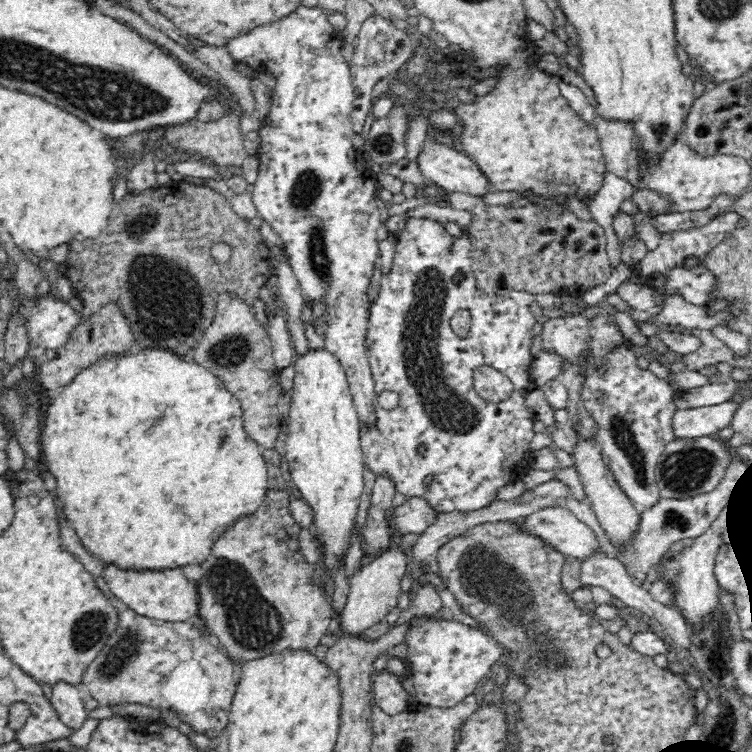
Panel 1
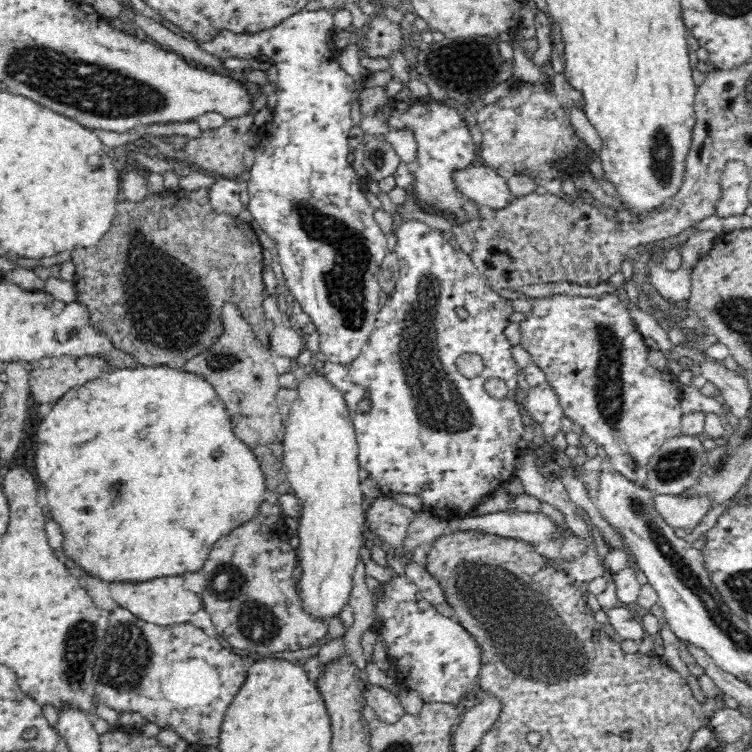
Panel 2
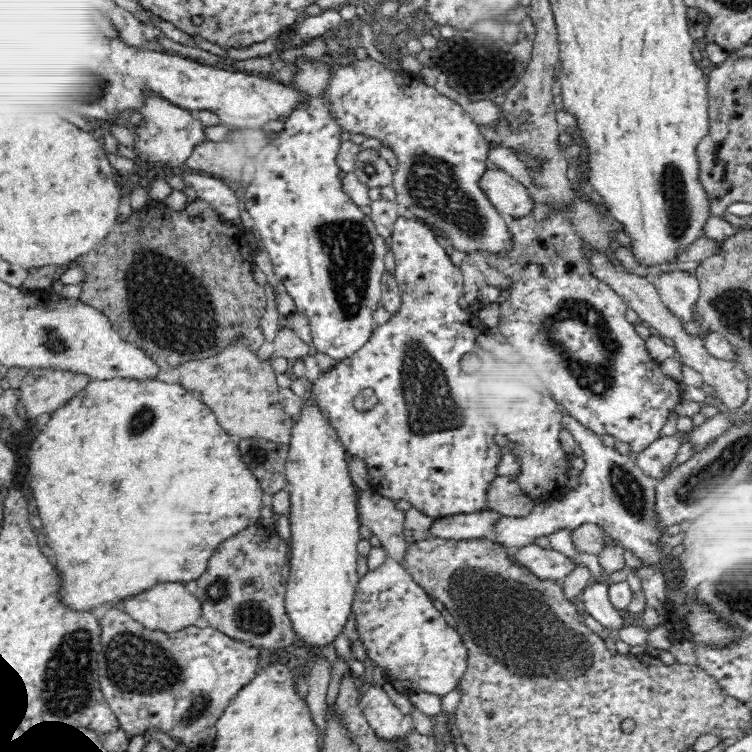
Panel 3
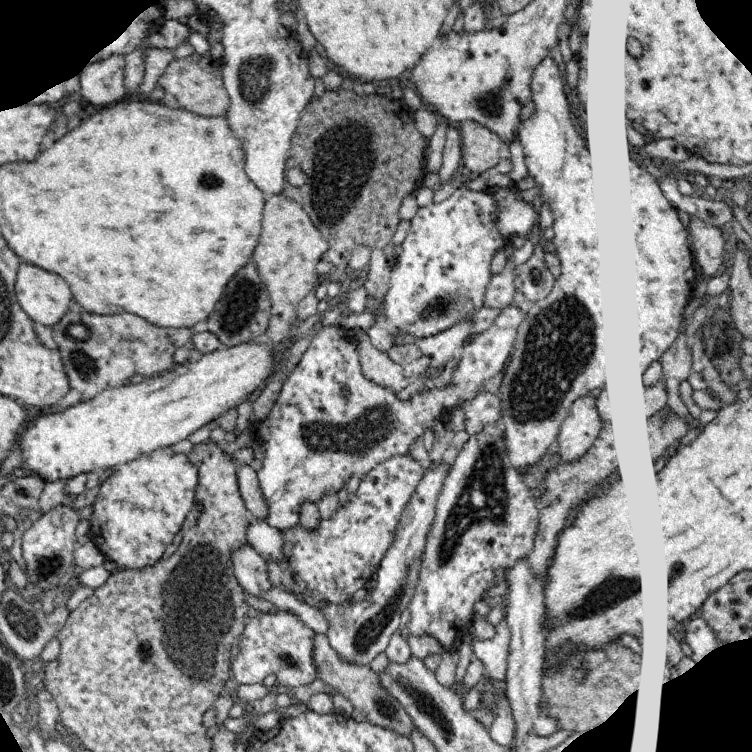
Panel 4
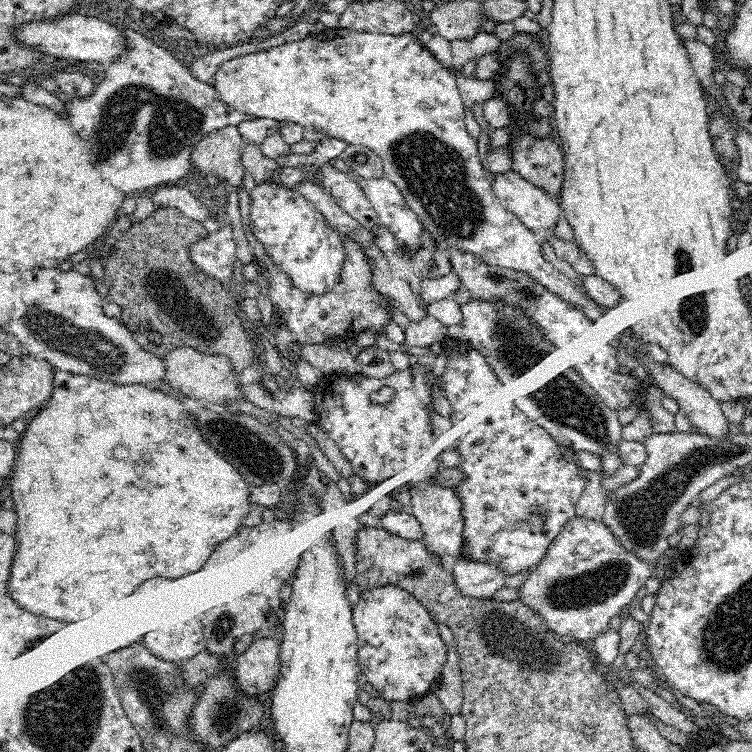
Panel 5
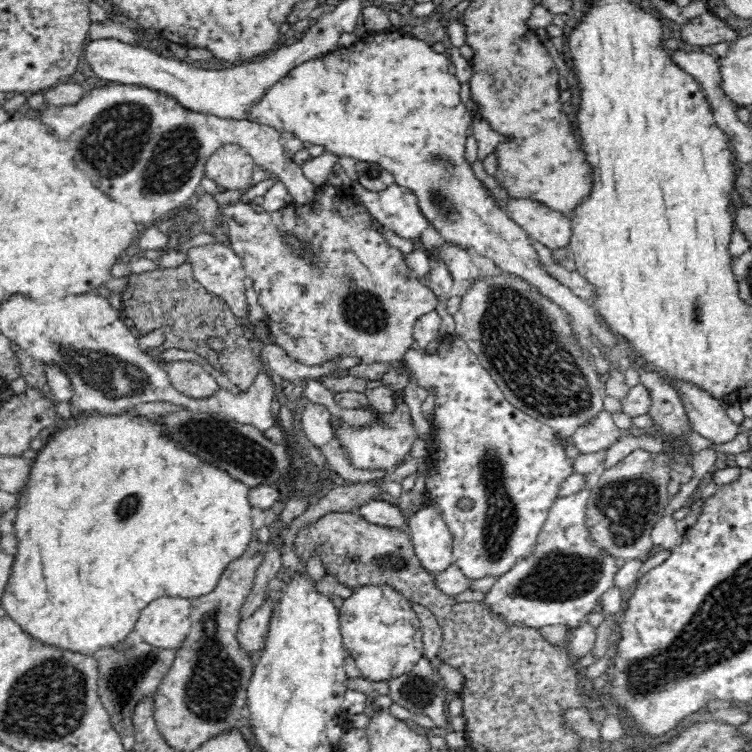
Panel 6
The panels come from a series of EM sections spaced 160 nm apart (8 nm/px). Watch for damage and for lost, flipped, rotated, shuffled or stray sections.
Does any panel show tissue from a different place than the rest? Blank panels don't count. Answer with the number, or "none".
none

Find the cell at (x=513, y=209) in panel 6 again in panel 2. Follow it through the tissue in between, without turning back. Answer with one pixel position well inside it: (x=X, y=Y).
(x=481, y=185)

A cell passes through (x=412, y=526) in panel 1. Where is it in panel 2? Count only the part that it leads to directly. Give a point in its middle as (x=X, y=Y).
(x=389, y=520)

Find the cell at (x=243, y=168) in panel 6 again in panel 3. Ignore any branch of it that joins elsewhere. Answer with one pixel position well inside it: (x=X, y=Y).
(x=226, y=160)

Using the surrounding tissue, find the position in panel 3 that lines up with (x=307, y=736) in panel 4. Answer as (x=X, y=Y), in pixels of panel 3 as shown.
(x=677, y=578)

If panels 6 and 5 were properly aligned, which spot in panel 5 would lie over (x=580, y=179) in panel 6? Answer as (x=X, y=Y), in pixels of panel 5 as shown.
(x=572, y=166)

